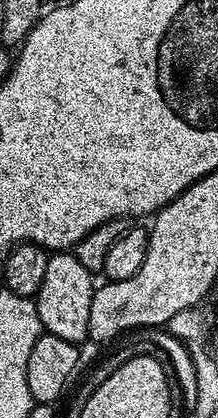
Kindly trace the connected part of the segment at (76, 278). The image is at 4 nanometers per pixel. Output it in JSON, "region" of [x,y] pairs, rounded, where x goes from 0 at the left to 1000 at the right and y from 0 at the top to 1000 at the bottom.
{"region":[[[321,600],[229,605],[225,639],[206,644],[188,694],[151,713],[202,797],[349,828],[376,825],[376,813],[394,816],[408,804],[408,742],[427,732],[440,687],[440,663],[390,646],[390,636],[372,636],[372,627],[353,627]]]}

